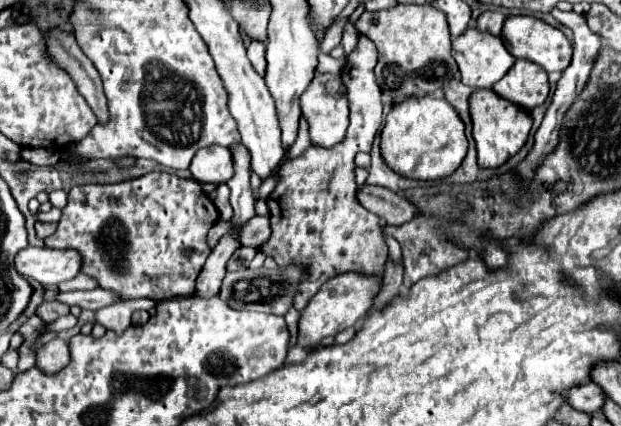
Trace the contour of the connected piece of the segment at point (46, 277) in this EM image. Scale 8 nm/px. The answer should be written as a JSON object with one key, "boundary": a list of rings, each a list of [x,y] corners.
{"boundary":[[[26,247],[16,255],[16,269],[24,277],[34,277],[38,283],[48,287],[48,285],[74,279],[74,275],[78,275],[82,269],[82,255],[78,255],[78,251],[74,249],[60,251],[60,249],[48,249],[48,247]]]}

